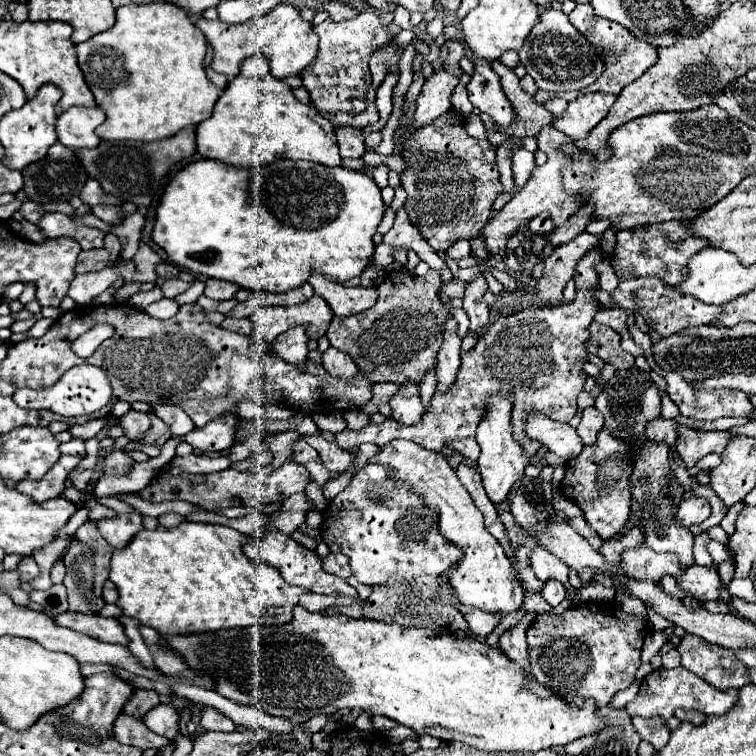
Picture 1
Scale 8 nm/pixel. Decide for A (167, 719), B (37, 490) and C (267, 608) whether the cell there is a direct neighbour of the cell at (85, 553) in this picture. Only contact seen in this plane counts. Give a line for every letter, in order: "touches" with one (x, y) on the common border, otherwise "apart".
A: apart
B: apart
C: touches (109, 563)

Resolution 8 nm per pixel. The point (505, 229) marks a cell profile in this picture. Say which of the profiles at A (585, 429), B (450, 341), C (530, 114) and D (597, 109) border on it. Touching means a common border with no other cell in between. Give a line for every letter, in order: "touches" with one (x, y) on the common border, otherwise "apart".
A: apart
B: apart
C: touches (542, 127)
D: touches (563, 133)

